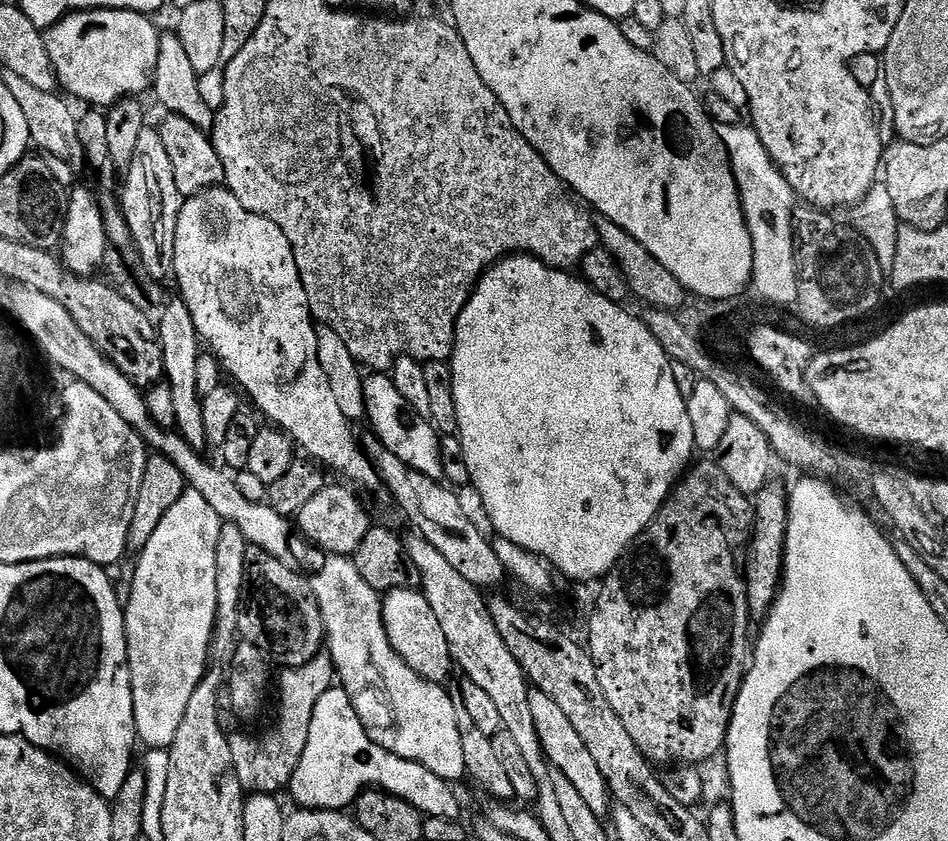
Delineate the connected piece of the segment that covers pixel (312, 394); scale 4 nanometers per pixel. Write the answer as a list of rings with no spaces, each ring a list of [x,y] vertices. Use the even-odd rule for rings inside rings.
[[[227,187],[207,188],[205,192],[187,197],[180,205],[180,212],[176,216],[176,230],[174,232],[172,276],[180,286],[180,292],[178,292],[179,299],[184,300],[189,308],[190,317],[194,320],[194,326],[197,328],[200,340],[207,345],[210,352],[220,361],[223,371],[227,375],[229,372],[237,380],[235,383],[238,385],[239,391],[247,399],[249,396],[256,403],[257,409],[255,408],[255,411],[261,417],[264,415],[268,419],[265,421],[271,422],[281,432],[285,432],[292,439],[293,445],[299,451],[301,448],[305,452],[301,453],[305,457],[311,458],[317,465],[323,466],[325,469],[333,468],[334,471],[341,472],[345,476],[345,478],[343,477],[345,481],[353,480],[353,482],[348,481],[353,485],[376,484],[378,480],[377,472],[366,459],[361,445],[356,445],[356,436],[352,433],[353,425],[346,418],[346,414],[342,414],[342,406],[338,406],[338,398],[334,398],[334,390],[330,390],[330,382],[326,382],[326,374],[322,374],[322,366],[318,362],[317,325],[314,323],[314,317],[308,305],[306,290],[300,281],[300,271],[294,262],[294,250],[290,246],[286,234],[282,234],[282,230],[278,230],[278,226],[274,226],[274,222],[270,222],[270,218],[262,218],[258,214],[246,210],[246,206],[242,206],[242,202],[238,202],[238,198],[234,198],[234,194],[229,192]]]

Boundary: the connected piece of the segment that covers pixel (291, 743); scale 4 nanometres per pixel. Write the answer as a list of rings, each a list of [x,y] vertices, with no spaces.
[[[321,650],[314,659],[301,668],[284,668],[278,676],[280,701],[276,704],[276,725],[261,736],[232,736],[229,739],[232,765],[238,782],[248,794],[276,794],[287,789],[298,762],[302,762],[302,750],[306,750],[306,738],[310,738],[310,718],[314,718],[314,706],[326,690],[334,687],[337,679],[335,666],[327,651]]]

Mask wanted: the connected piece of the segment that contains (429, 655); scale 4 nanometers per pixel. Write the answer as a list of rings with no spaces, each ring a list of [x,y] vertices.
[[[412,586],[394,589],[383,597],[383,611],[390,646],[422,678],[431,684],[444,684],[447,676],[454,672],[452,655],[448,652],[442,626],[438,626],[438,618],[434,618],[434,610],[430,610],[430,602],[426,602],[423,591]]]

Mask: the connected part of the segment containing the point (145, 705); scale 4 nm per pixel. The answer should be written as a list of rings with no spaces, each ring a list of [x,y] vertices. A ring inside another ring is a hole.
[[[186,490],[166,514],[162,514],[162,522],[150,534],[150,542],[146,542],[144,548],[139,549],[140,561],[136,564],[136,573],[132,576],[132,589],[126,592],[126,603],[124,604],[124,625],[126,626],[126,646],[128,647],[128,669],[130,670],[130,686],[132,687],[132,697],[134,698],[134,722],[136,723],[136,734],[139,743],[145,749],[169,749],[172,747],[174,738],[178,734],[178,726],[182,726],[182,714],[186,714],[186,705],[190,703],[190,698],[194,698],[194,690],[202,682],[204,673],[210,667],[208,654],[213,651],[213,636],[216,628],[216,611],[218,610],[218,540],[222,521],[220,516],[214,512],[213,507],[198,494],[191,490]]]

